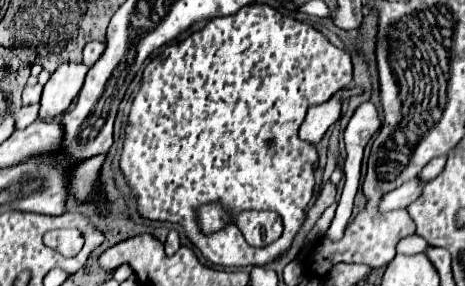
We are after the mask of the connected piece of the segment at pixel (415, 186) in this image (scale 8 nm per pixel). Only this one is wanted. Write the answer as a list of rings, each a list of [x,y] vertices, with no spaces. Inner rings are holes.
[[[412,179],[412,181],[404,183],[402,187],[398,187],[394,191],[388,191],[386,195],[382,195],[380,205],[378,205],[378,211],[380,213],[392,211],[390,209],[390,203],[394,203],[394,209],[408,207],[408,203],[412,203],[412,201],[416,201],[420,197],[420,191],[422,191],[422,183],[418,179]]]

